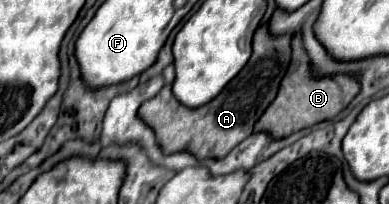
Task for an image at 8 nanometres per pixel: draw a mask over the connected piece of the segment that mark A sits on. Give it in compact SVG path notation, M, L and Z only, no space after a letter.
M269 24L259 26L253 38L253 54L245 64L243 72L215 96L215 100L207 102L199 108L183 106L171 90L171 84L165 84L157 96L143 102L139 116L155 130L159 144L167 154L189 150L199 160L203 158L223 158L227 156L241 140L245 140L255 122L267 110L267 106L275 100L279 82L285 76L291 60L291 34L271 34Z

